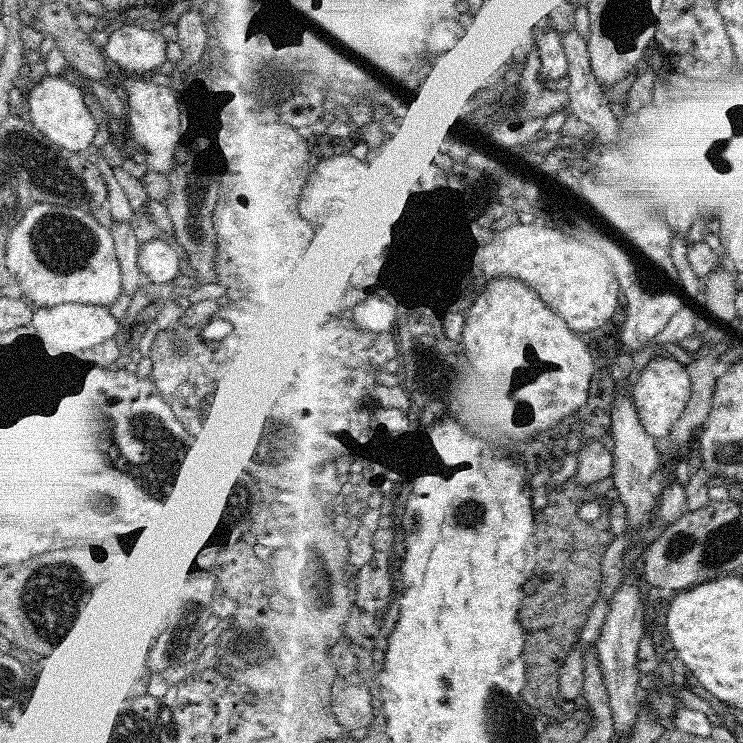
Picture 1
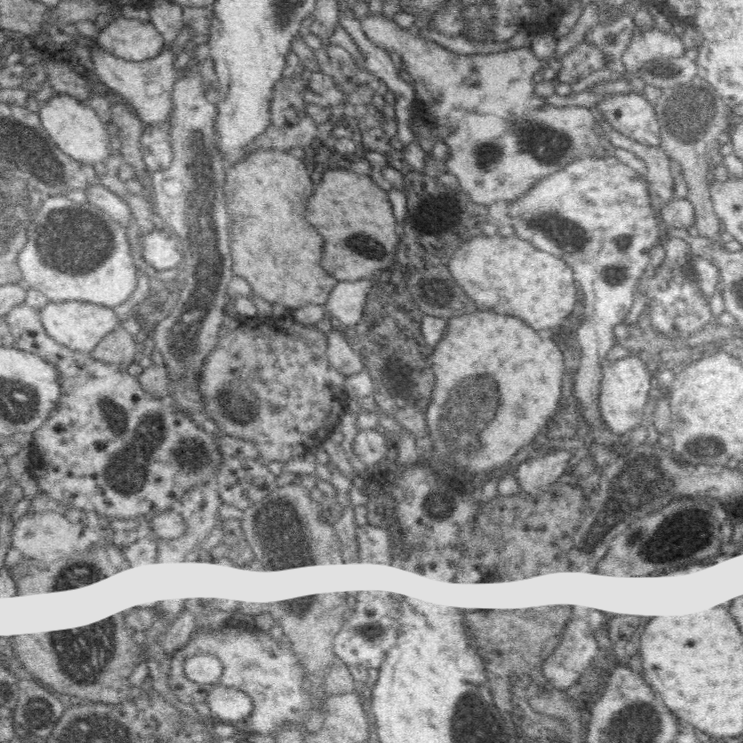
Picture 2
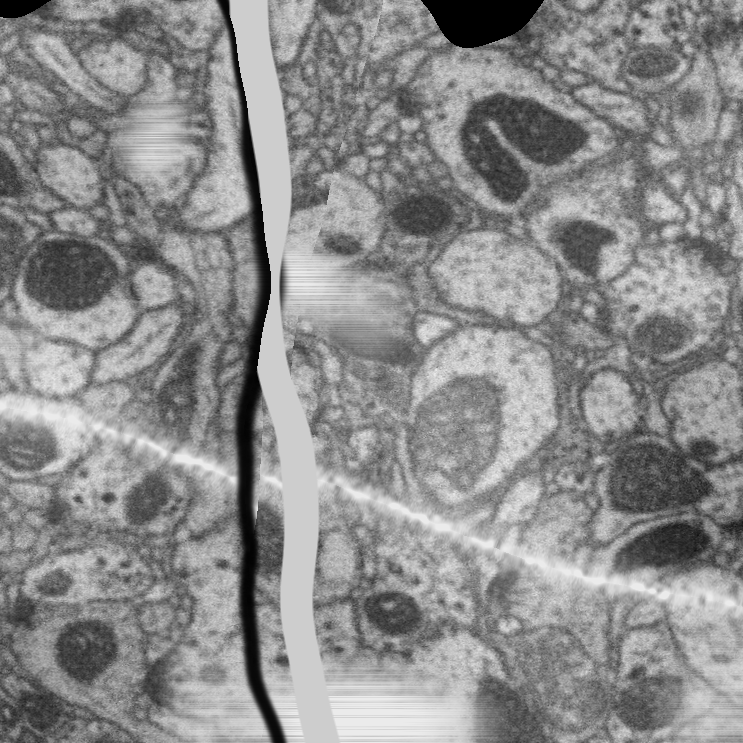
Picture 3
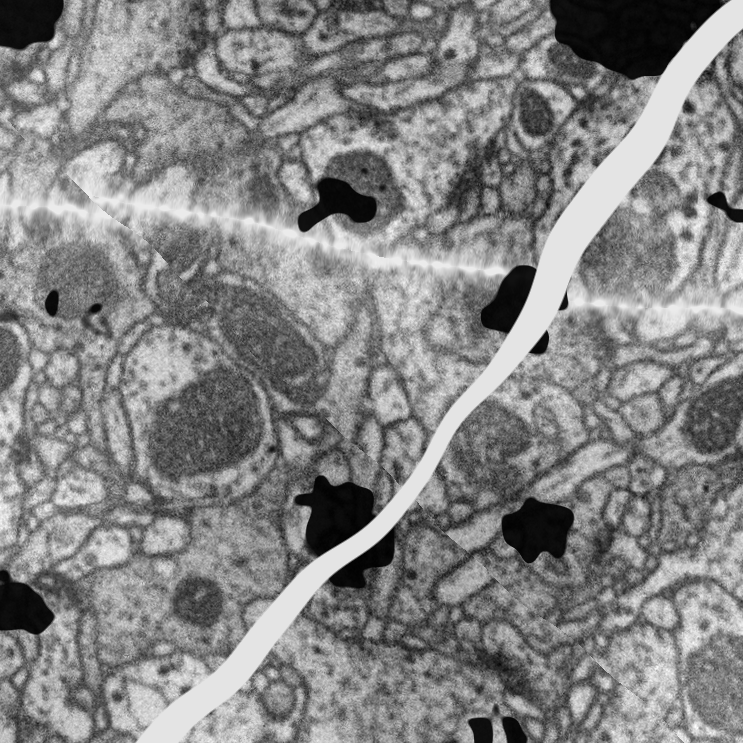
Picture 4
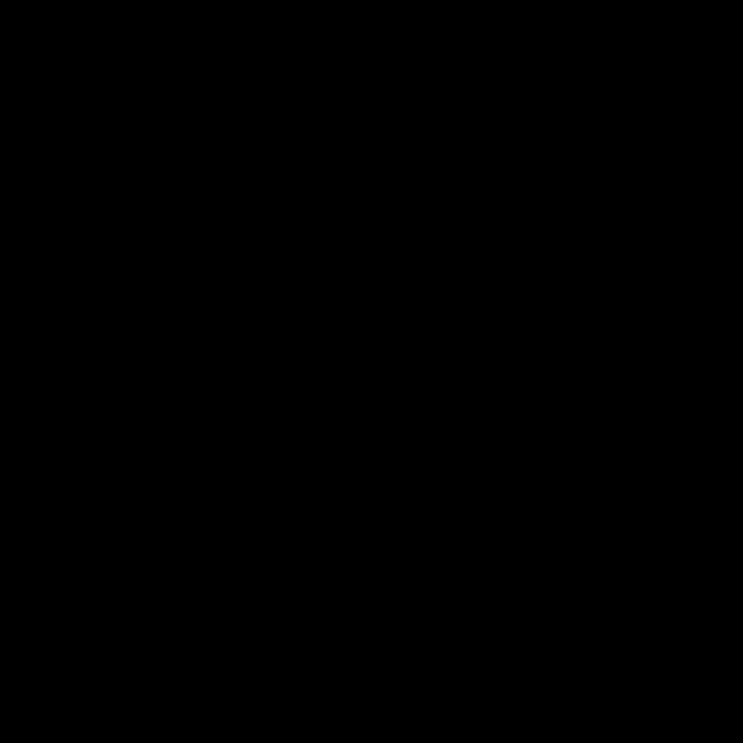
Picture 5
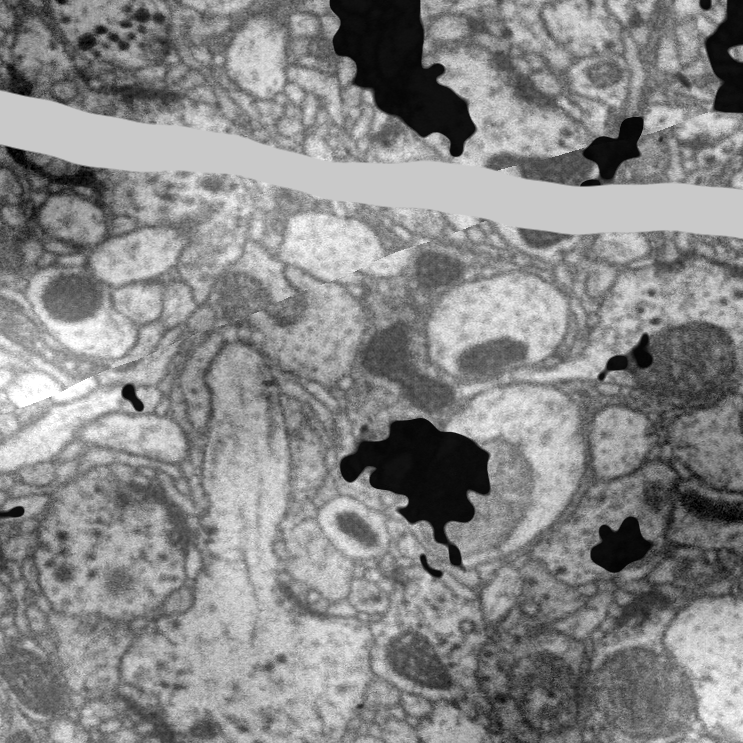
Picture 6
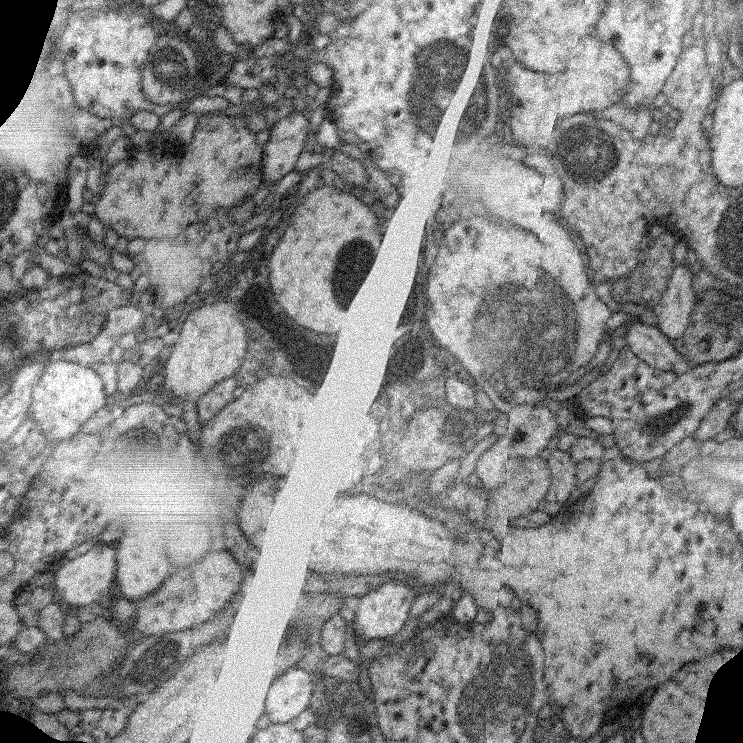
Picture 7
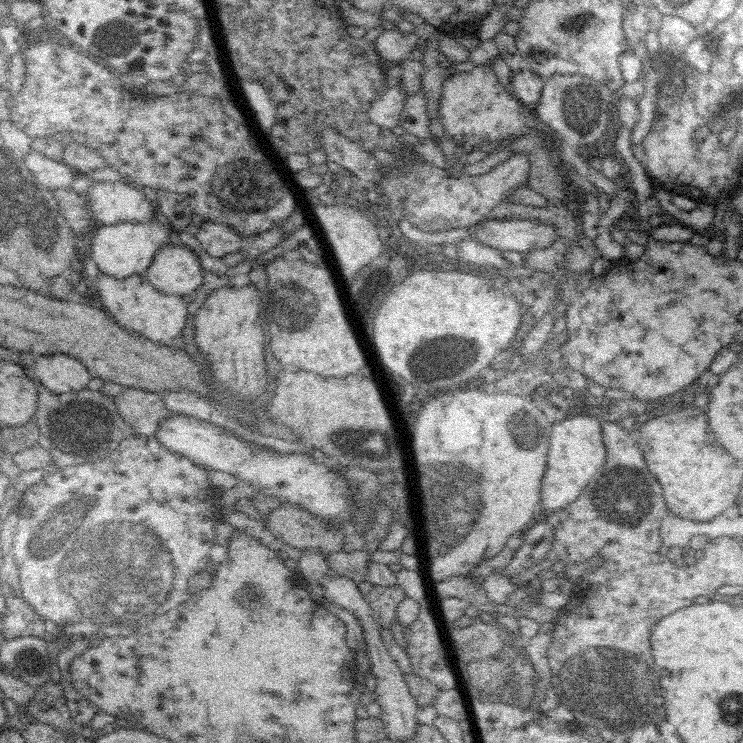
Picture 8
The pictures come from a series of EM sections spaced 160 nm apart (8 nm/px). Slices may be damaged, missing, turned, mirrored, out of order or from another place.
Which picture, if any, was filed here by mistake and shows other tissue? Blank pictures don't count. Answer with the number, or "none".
4

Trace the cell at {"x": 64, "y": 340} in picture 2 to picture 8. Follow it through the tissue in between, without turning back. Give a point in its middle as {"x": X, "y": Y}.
{"x": 60, "y": 374}

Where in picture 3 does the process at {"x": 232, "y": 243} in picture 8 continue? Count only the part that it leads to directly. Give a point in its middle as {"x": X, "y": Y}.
{"x": 149, "y": 341}

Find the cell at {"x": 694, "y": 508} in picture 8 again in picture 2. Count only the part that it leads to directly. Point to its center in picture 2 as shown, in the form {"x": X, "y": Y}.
{"x": 720, "y": 415}

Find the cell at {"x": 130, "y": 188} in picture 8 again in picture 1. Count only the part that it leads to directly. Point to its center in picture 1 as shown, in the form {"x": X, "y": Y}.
{"x": 57, "y": 109}

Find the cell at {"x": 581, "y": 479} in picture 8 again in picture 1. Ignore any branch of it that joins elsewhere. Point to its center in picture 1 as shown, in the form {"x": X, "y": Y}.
{"x": 663, "y": 393}

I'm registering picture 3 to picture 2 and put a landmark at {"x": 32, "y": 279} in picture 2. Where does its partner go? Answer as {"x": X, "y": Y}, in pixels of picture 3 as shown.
{"x": 19, "y": 312}

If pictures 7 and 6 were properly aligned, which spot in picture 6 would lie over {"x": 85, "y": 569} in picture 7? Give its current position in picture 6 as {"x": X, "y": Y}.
{"x": 84, "y": 223}

